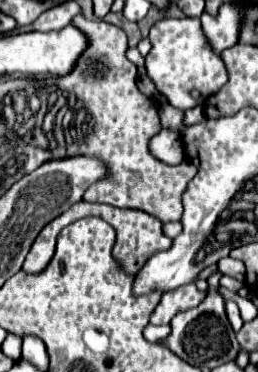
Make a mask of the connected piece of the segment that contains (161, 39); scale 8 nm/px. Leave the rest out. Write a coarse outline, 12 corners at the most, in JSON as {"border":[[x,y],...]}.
{"border":[[160,19],[146,71],[170,105],[228,81],[200,19]]}

